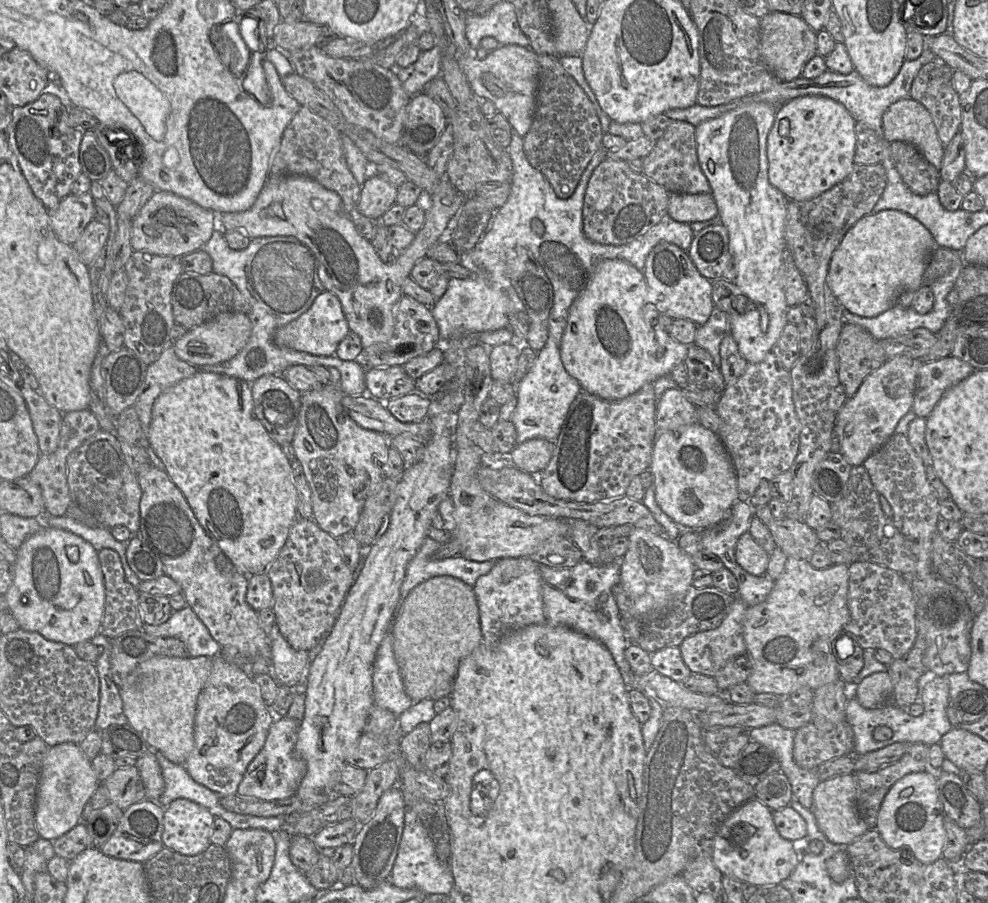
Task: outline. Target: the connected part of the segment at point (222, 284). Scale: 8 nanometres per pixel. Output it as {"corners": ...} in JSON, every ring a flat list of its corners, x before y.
{"corners":[[182,273,174,282,171,293,172,314,174,322,187,331,191,330,221,313,241,312,249,314,249,302,229,278,216,273,199,275]]}

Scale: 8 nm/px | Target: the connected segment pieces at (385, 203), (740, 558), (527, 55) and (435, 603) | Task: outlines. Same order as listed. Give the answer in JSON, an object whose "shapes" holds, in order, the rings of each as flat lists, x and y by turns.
{"shapes":[[[377,174,371,175,362,185,355,216,379,220,395,204,397,192,398,187]],[[749,532,739,537,735,547,735,557,738,564,754,576,760,576,767,571,769,554]],[[500,45,490,51,484,60,473,55,459,56,458,65,463,71,476,98,485,98,495,105,497,111,510,123,513,130,524,137,532,125,536,108,539,63,537,54,530,47]],[[447,575,435,576,418,584,397,607,391,633,405,691,414,703,430,698,439,689,452,686,461,661,482,643,479,608,473,586]]]}

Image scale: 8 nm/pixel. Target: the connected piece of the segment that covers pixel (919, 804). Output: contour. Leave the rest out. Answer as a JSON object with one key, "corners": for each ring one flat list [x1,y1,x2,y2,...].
{"corners":[[941,770,911,773,899,779,888,791,880,806,876,830,888,847,902,850,923,864,942,857,946,832,943,807,938,796,935,774]]}

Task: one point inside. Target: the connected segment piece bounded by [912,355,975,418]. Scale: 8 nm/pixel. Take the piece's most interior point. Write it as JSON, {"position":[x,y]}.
{"position":[934,378]}

